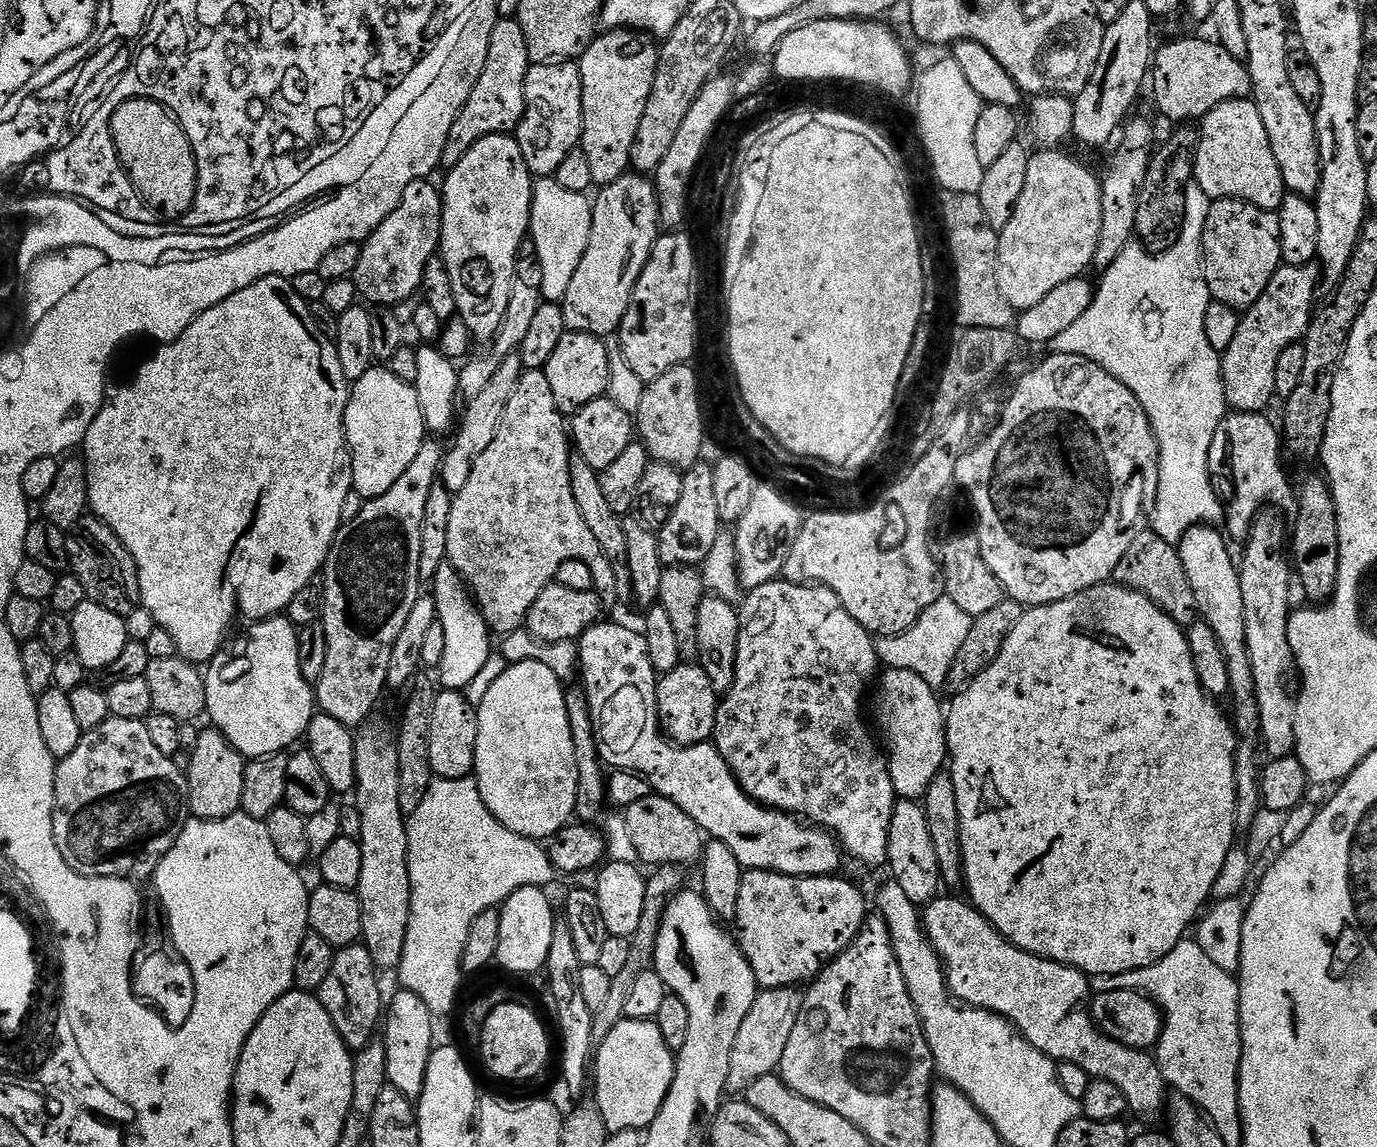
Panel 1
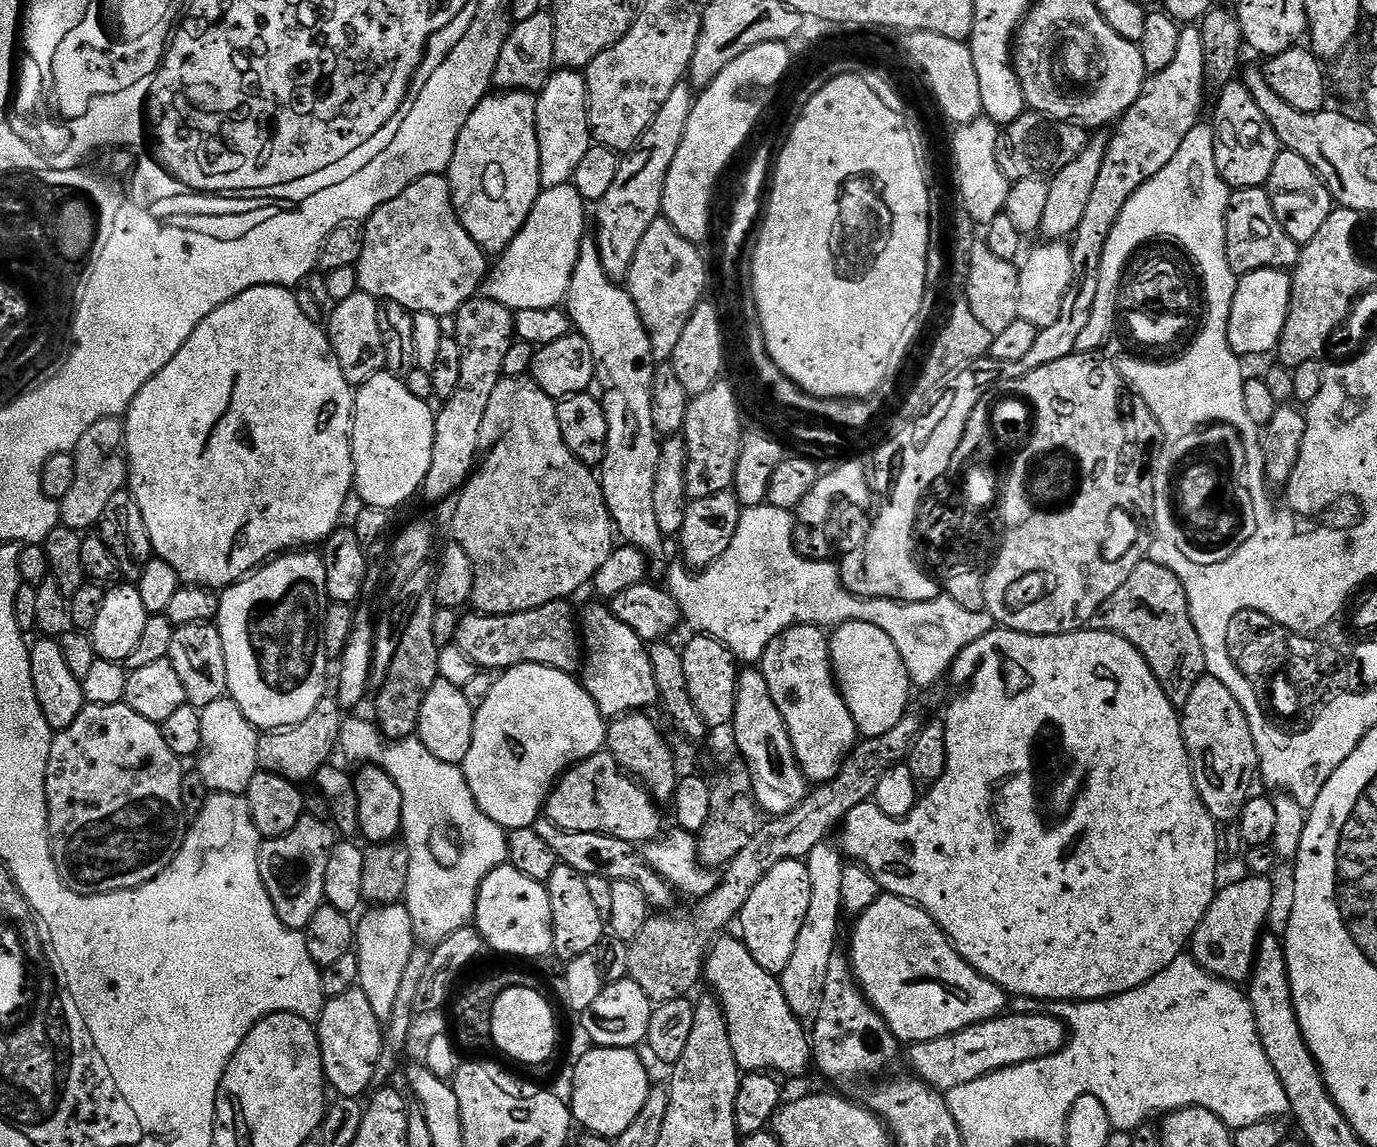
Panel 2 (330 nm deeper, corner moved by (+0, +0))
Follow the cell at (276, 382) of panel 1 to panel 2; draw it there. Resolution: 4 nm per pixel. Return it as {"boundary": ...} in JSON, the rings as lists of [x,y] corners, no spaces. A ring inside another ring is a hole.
{"boundary":[[[277,284],[254,286],[238,294],[230,302],[218,306],[190,334],[190,338],[138,390],[130,409],[130,444],[137,452],[128,461],[127,491],[135,500],[144,519],[152,551],[161,560],[165,560],[178,574],[181,582],[197,588],[223,590],[236,584],[245,576],[257,571],[273,558],[289,550],[304,550],[309,546],[323,545],[324,541],[341,527],[340,515],[348,504],[348,495],[354,492],[356,471],[352,465],[352,410],[354,407],[354,388],[349,384],[342,366],[334,354],[328,340],[327,331],[320,328],[304,313],[300,300],[292,288],[279,288]]]}

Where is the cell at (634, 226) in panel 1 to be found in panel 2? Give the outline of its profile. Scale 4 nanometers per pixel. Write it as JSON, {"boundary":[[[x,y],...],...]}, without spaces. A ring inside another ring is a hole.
{"boundary":[[[684,82],[677,84],[674,94],[662,102],[662,110],[658,110],[640,143],[621,159],[614,186],[610,186],[606,198],[598,202],[594,243],[600,249],[600,261],[611,280],[627,281],[634,254],[638,254],[646,230],[650,230],[655,220],[661,219],[666,174],[670,174],[670,162],[674,162],[674,154],[678,154],[678,146],[682,146],[693,105],[693,89]]]}

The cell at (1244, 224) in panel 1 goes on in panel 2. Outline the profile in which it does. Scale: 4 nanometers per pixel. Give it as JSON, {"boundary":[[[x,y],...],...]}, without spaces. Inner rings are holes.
{"boundary":[[[1267,187],[1238,188],[1229,195],[1225,248],[1232,271],[1237,274],[1263,268],[1291,269],[1299,262],[1302,249],[1292,241],[1284,221],[1278,218]]]}

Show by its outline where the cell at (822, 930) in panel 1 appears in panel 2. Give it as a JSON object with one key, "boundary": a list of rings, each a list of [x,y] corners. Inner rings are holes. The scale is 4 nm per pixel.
{"boundary":[[[804,860],[778,862],[750,890],[746,906],[742,906],[738,917],[739,935],[762,970],[773,974],[786,970],[790,954],[794,954],[794,942],[798,942],[798,933],[802,931],[802,922],[806,922],[806,910],[810,910],[810,870]]]}

